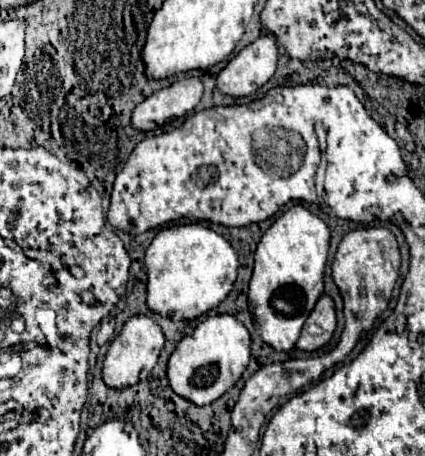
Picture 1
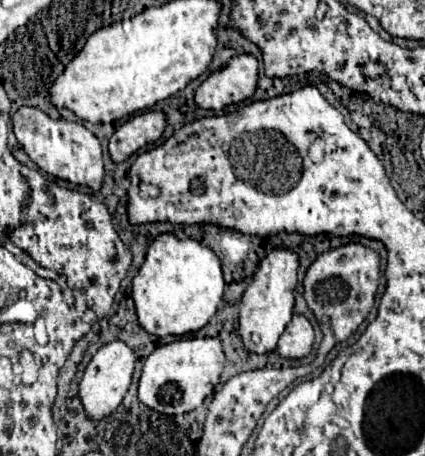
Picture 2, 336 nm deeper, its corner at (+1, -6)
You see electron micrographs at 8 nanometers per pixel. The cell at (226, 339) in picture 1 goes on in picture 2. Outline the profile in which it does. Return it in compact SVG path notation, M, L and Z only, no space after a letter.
M185 338L155 348L143 364L139 380L139 400L163 414L185 414L213 396L225 366L225 352L217 338Z

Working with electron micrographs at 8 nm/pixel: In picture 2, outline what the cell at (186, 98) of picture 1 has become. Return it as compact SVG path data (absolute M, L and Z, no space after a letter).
M149 110L133 116L121 128L117 128L109 140L109 154L113 162L123 162L139 148L159 140L165 126L167 126L167 116L161 110Z

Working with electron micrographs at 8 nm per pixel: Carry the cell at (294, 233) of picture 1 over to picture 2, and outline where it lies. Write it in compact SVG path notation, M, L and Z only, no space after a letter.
M273 248L261 258L257 272L253 274L253 282L243 292L239 304L239 334L247 350L255 354L275 352L279 336L293 318L297 272L299 272L299 254L295 254L291 248Z

